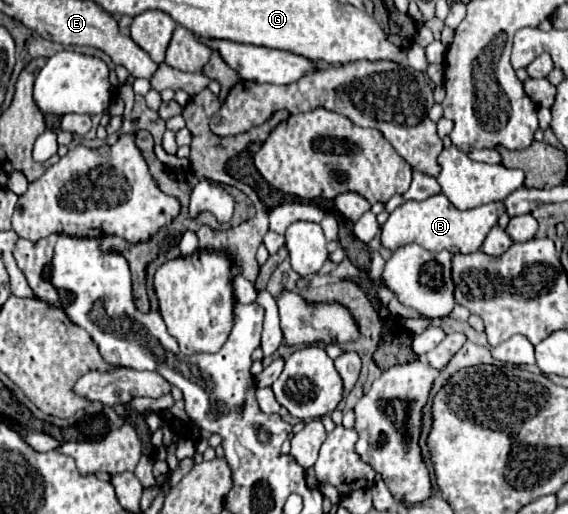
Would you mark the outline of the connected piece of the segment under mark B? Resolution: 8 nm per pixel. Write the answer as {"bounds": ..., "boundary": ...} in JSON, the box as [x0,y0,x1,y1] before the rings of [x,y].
{"bounds":[382,193,504,255],"boundary":[[[436,193],[424,201],[404,201],[400,207],[396,207],[388,221],[382,225],[382,245],[388,249],[398,249],[408,243],[418,243],[428,251],[442,251],[448,249],[452,255],[454,253],[474,253],[482,247],[484,237],[488,231],[498,223],[500,215],[504,213],[504,203],[488,203],[476,209],[460,211],[456,209],[444,193]]]}

